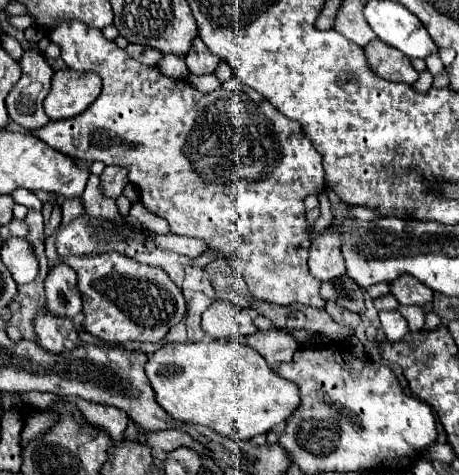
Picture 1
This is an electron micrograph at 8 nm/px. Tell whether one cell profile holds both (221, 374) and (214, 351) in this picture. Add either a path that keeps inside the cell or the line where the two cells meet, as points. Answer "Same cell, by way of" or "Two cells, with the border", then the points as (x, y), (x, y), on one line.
Same cell, by way of (216, 363)

